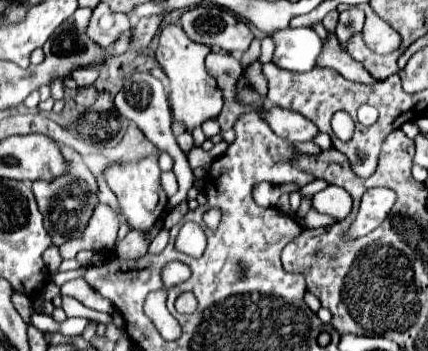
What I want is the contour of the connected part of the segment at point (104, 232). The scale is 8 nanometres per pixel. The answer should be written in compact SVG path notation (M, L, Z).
M99 204L83 232L81 238L69 240L59 247L61 258L74 259L79 250L91 250L91 246L101 246L103 250L113 250L117 242L117 230L119 230L119 218L115 212L111 212L109 206Z

